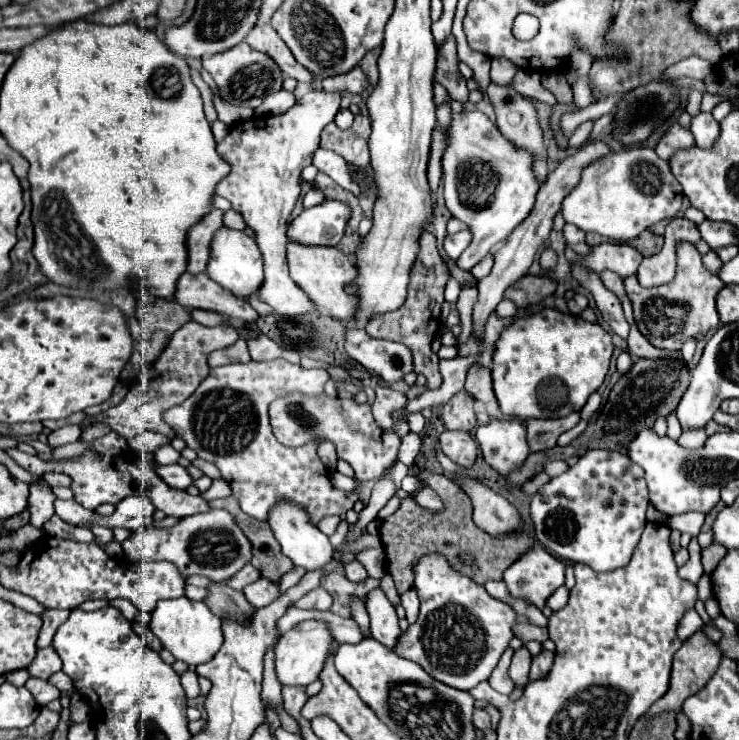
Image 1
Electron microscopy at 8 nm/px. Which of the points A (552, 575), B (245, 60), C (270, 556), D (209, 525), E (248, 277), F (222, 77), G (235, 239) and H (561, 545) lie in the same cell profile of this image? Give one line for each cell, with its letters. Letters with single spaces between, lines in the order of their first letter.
A
B F
C
D
E G
H

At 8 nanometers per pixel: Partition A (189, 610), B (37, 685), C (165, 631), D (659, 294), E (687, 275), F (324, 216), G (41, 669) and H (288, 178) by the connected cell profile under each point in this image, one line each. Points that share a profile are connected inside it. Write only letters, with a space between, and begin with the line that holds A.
A C
B
D E
F
G
H

